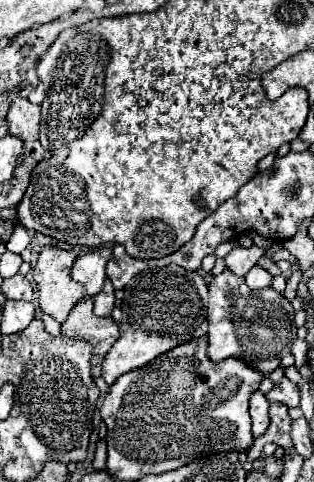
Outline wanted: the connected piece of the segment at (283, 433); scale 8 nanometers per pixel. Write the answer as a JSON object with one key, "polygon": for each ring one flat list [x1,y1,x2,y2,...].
{"polygon":[[271,403,269,417,271,417,271,425,265,431,265,435,255,439,255,445,247,451,247,461,259,459,259,455,263,453,265,443,275,443,275,445,279,445,283,449,293,445,293,441,291,441,291,417,289,417,287,405]]}

